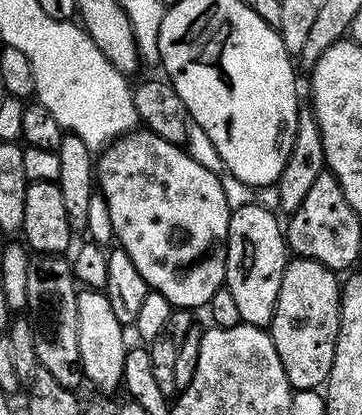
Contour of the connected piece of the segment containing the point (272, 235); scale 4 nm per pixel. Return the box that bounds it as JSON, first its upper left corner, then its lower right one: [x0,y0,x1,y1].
[224,205,290,329]

